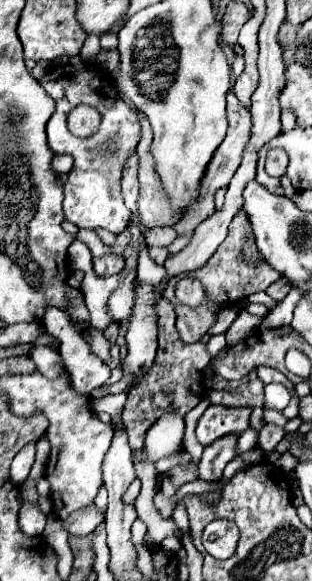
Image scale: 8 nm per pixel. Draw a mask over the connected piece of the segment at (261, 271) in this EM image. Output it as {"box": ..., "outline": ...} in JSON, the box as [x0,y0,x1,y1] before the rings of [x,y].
{"box":[188,212,280,304],"outline":[[[238,212],[230,222],[226,240],[218,246],[218,250],[212,254],[212,258],[202,268],[188,274],[192,278],[198,278],[204,284],[204,288],[208,288],[208,296],[216,304],[240,302],[242,298],[246,298],[246,296],[250,296],[254,292],[264,292],[272,282],[276,282],[280,278],[280,274],[268,264],[258,264],[258,266],[244,264],[244,260],[242,260],[242,244],[244,244],[244,238],[248,238],[248,236],[252,236],[252,228],[248,226],[248,216],[244,212]]]}

